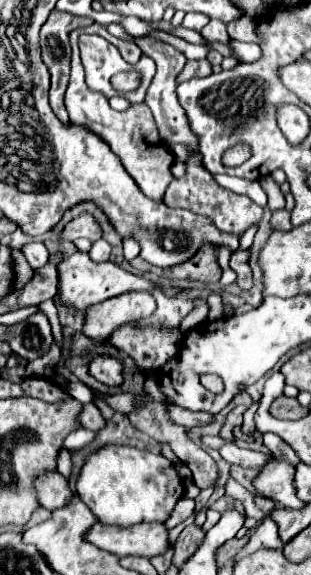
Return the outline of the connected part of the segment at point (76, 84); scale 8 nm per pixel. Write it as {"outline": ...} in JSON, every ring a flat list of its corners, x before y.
{"outline":[[92,24,86,28,76,28,74,32,70,32,70,46,72,46,72,74,70,74,70,84,66,90,66,108,70,114,70,120,76,122,76,126,90,130,92,134,100,136,110,148,112,152,120,158,122,166,128,170,128,174,136,180,138,188,152,200,160,202,164,200,164,190,168,188,168,184,174,180,172,174,172,164,174,164,174,154,168,150,168,146,164,144,164,140,158,134,156,122,152,118,150,108,142,102,136,106,130,106,124,112,116,112,110,108,108,98,100,92,92,92,86,82,84,82,84,68,80,62,80,54,78,54,78,36,80,34,98,34,104,36,106,40,110,40,122,54,124,60,138,60,142,56,140,48,134,42,124,42,120,38,114,38,112,34,108,34,108,30,100,24]]}

